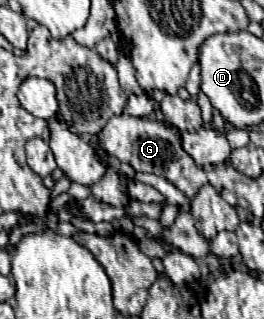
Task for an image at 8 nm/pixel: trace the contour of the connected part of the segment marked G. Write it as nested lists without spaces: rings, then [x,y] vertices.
[[[122,113],[118,117],[112,117],[108,125],[102,129],[100,145],[106,149],[108,155],[114,155],[120,161],[130,163],[134,171],[154,173],[158,177],[168,179],[188,199],[194,199],[196,191],[200,191],[200,187],[208,181],[208,171],[204,171],[204,167],[196,167],[196,161],[182,149],[180,131],[172,127],[170,123],[156,121],[150,117],[132,117],[128,113]]]

